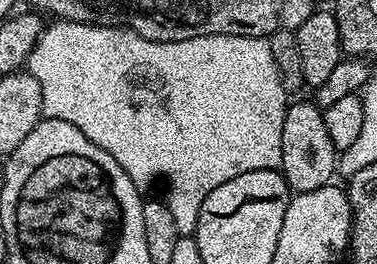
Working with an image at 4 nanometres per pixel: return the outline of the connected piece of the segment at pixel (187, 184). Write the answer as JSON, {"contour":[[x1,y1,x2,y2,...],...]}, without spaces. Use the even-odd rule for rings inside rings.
{"contour":[[58,19,53,24,51,29,49,26,43,30,43,35,30,53,28,62,29,73,40,83,43,114,47,118,55,117,72,123,72,127,84,131,84,135,88,135,88,139,92,139,96,147,108,151,108,155,112,155,112,159,116,159,116,163,124,167,128,179,132,179,132,183,138,190,158,189,157,196,168,207,168,211,172,211,172,219,176,219,179,234,193,234,200,215,200,207,204,207,204,199,208,199,208,195,212,195,212,191,216,191,220,183,228,183,228,179,236,179,236,175,244,175,248,171,275,169,281,166,283,125,288,94,276,71,276,63,272,60,270,42,267,38,221,33,179,41,149,41,141,37,139,33,135,33,133,29,119,27,114,23,87,23]]}

